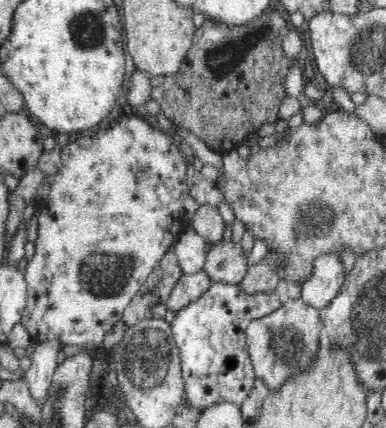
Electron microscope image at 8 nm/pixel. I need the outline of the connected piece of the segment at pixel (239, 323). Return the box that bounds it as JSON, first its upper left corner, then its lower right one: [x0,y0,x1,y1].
[171,282,279,412]

